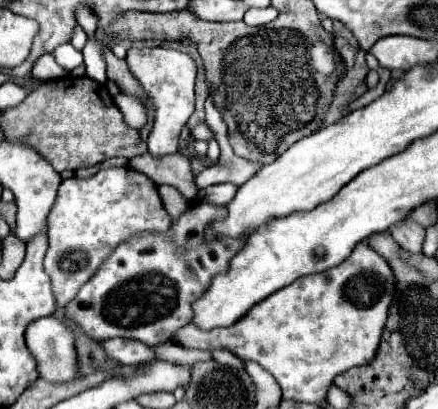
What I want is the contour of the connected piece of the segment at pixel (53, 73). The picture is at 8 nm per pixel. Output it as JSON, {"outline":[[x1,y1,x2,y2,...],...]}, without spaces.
{"outline":[[51,53,39,57,35,67,33,67,35,79,53,79,53,77,65,77,65,75,69,75,69,71,61,69,61,65,57,65,57,61]]}

